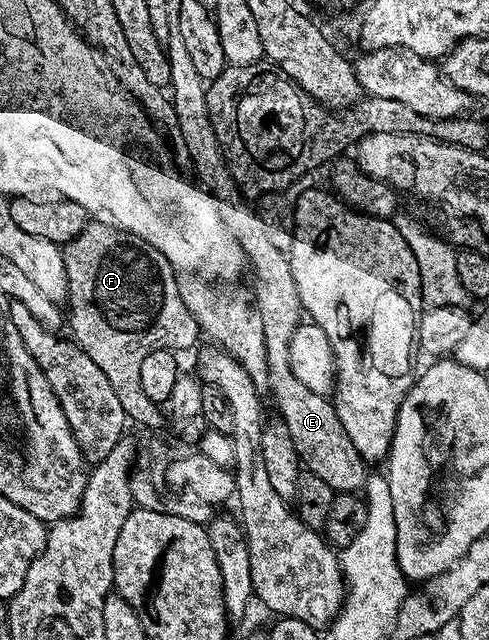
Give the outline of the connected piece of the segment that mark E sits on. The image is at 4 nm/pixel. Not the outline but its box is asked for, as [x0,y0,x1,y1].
[168,48,369,493]

